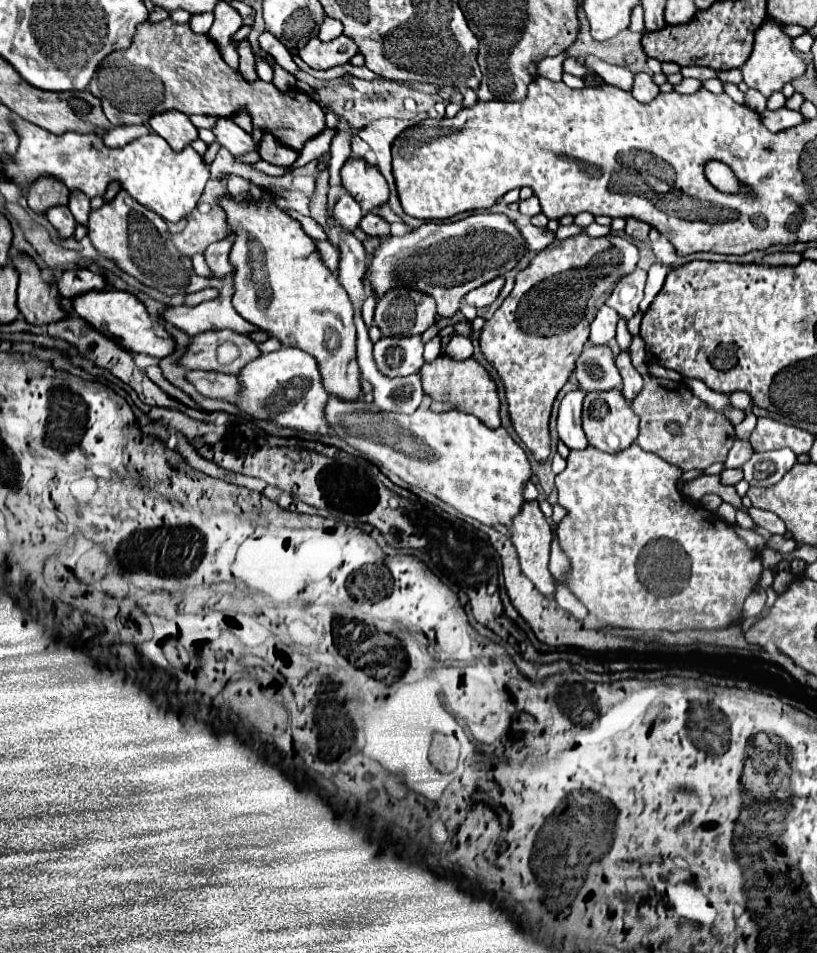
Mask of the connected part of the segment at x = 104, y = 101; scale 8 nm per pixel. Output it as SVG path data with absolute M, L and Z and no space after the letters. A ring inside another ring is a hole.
M171 19L159 23L145 21L141 27L137 27L137 35L133 35L133 43L125 51L113 51L113 55L107 55L101 61L89 83L89 91L101 99L101 109L113 125L141 125L149 117L171 109L177 109L185 115L209 117L233 117L235 113L245 111L251 117L253 129L271 133L279 143L291 147L297 153L301 151L305 141L313 139L325 129L325 113L307 93L297 87L279 91L273 83L265 83L261 79L253 83L245 81L237 69L231 69L221 59L219 47L213 39L209 39L209 35L193 33L189 25L181 25Z

